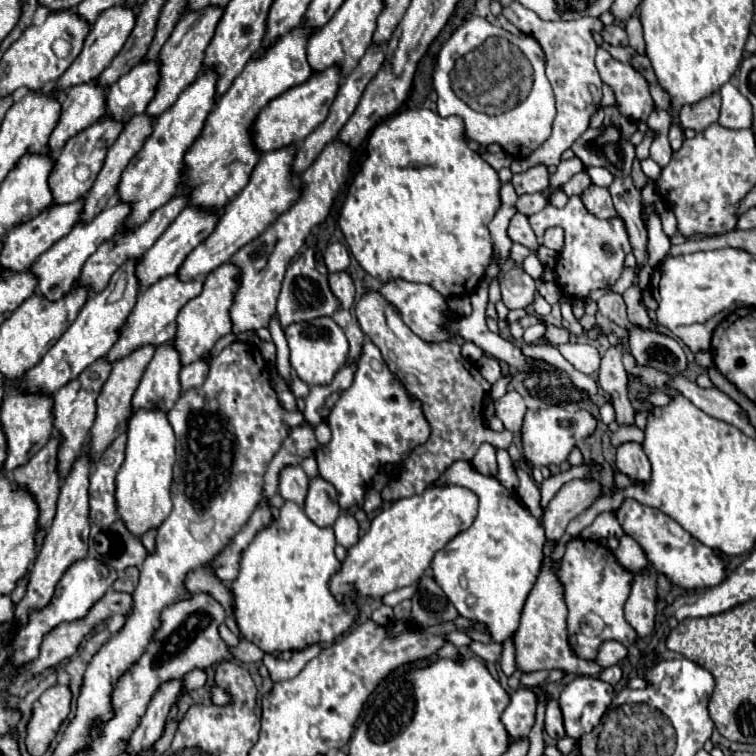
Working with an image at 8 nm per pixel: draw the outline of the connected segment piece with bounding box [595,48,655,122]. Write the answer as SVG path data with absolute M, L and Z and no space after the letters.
M599 48L595 56L595 66L605 84L609 84L619 102L619 112L635 122L647 120L655 110L653 98L649 94L649 84L639 70L615 60L607 50Z

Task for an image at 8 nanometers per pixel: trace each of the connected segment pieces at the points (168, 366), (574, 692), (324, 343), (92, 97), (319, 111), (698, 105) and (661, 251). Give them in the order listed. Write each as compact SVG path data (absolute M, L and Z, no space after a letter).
M167 342L157 348L133 394L133 412L137 412L137 408L165 408L165 412L169 412L177 396L181 396L179 372L181 362L173 344Z
M577 676L559 696L565 734L579 740L591 732L611 704L613 686L591 676Z
M315 318L311 322L299 322L285 328L285 338L291 350L291 368L309 386L325 386L333 380L335 372L347 362L349 344L343 330L333 318Z
M81 84L65 90L61 102L61 120L57 120L57 128L53 128L53 136L49 136L49 152L53 156L63 148L63 144L95 124L105 114L105 88L97 84Z
M329 68L321 74L313 74L305 84L299 84L297 88L289 88L289 92L283 92L281 96L277 96L277 100L271 100L257 114L257 124L253 124L253 132L257 132L257 148L261 148L261 154L271 150L281 150L305 140L327 118L339 82L341 82L339 70Z
M713 92L713 96L707 96L705 100L699 100L695 104L685 104L679 110L679 122L685 128L693 128L695 132L701 132L709 124L717 122L719 108L721 108L719 92Z
M659 198L655 206L657 206L657 212L651 214L651 218L649 218L649 222L647 222L647 230L649 230L649 246L647 246L647 250L649 250L649 260L647 260L647 262L649 262L651 266L657 266L657 264L665 258L665 254L669 252L669 248L671 248L671 242L669 242L669 238L665 236L665 232L661 230L661 220L659 220L659 214L667 210L667 208L665 208L665 202Z

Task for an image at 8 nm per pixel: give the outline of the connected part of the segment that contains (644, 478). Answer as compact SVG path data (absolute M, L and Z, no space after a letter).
M623 442L617 446L617 470L631 476L637 482L649 482L651 464L643 452L643 446L637 442Z

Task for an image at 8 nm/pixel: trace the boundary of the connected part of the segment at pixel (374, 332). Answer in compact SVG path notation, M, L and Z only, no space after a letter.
M367 290L355 304L355 316L361 330L371 338L371 342L381 350L383 360L389 370L397 374L411 396L423 402L423 412L431 424L431 436L423 446L417 446L411 456L403 462L405 472L395 478L383 492L385 502L399 498L409 498L421 494L429 484L433 484L455 460L471 460L483 442L495 448L509 448L513 442L511 432L493 432L483 420L483 398L491 390L491 384L479 380L479 370L475 364L461 356L461 346L449 340L425 342L401 320L397 308L389 304L377 290Z

